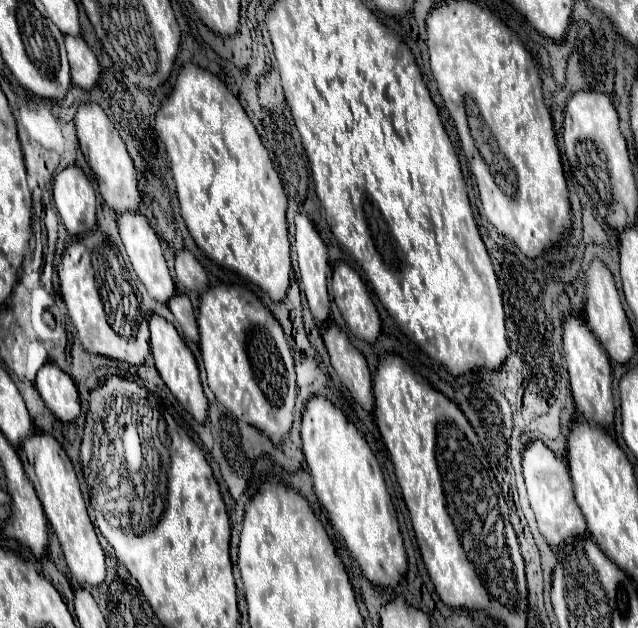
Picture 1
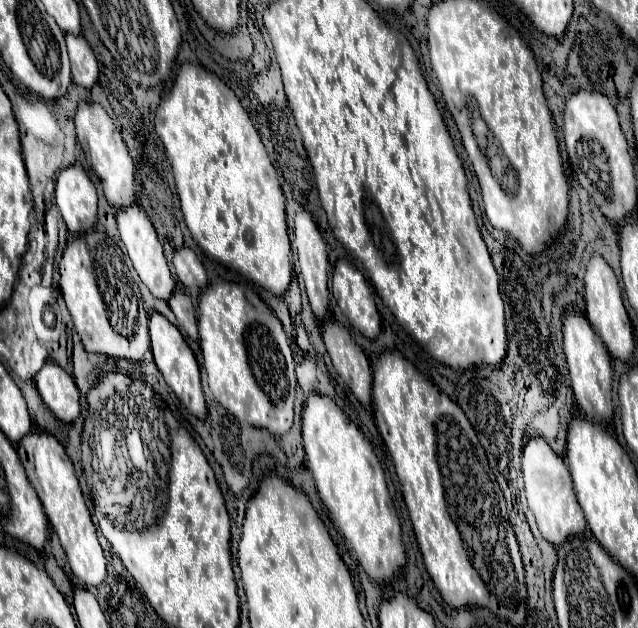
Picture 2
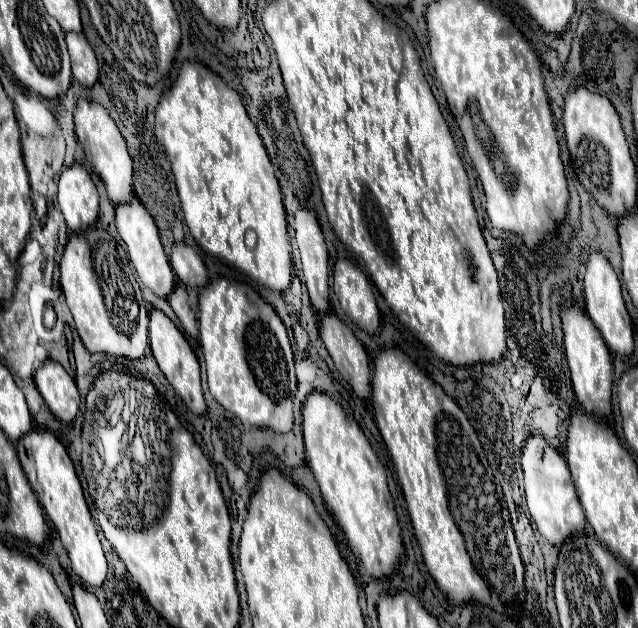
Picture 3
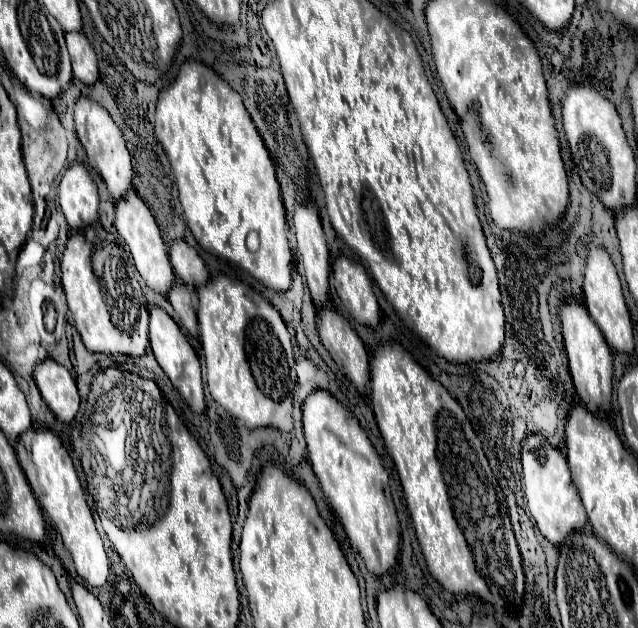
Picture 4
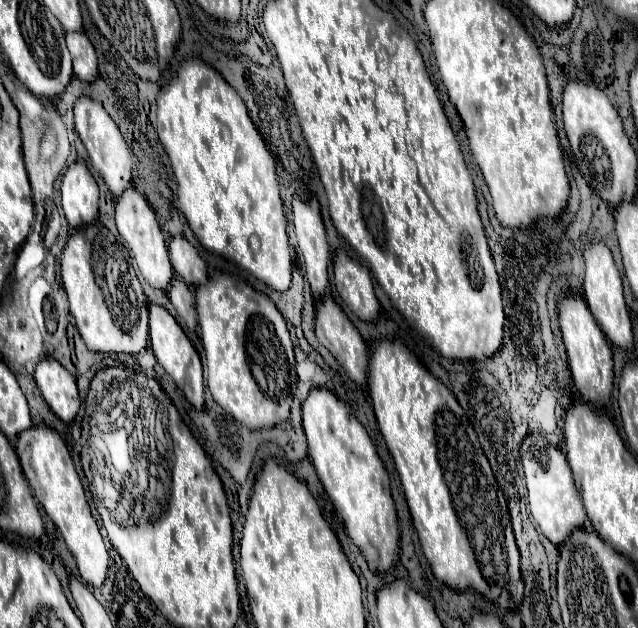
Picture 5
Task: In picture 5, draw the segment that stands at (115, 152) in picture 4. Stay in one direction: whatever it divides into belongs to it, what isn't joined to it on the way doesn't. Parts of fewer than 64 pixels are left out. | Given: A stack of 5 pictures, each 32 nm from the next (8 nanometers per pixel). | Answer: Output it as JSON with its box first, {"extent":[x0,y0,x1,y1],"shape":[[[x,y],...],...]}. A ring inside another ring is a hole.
{"extent":[74,96,132,198],"shape":[[[86,96],[76,100],[74,120],[76,120],[76,132],[88,150],[92,168],[104,178],[104,182],[106,182],[106,186],[114,198],[122,196],[122,192],[126,188],[130,188],[130,182],[132,182],[132,154],[130,154],[130,150],[122,138],[122,132],[118,130],[118,126],[110,118],[110,114],[102,108],[102,104],[94,102]]]}

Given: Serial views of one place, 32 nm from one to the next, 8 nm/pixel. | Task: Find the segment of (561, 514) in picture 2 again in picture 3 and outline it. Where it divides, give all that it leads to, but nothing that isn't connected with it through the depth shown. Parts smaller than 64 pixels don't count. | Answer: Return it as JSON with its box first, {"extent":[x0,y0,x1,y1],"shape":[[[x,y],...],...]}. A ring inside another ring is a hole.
{"extent":[522,436,586,546],"shape":[[[530,436],[522,446],[522,472],[524,472],[524,488],[528,510],[536,520],[540,534],[554,546],[560,546],[568,536],[584,532],[586,516],[578,502],[570,470],[566,460],[542,438]]]}

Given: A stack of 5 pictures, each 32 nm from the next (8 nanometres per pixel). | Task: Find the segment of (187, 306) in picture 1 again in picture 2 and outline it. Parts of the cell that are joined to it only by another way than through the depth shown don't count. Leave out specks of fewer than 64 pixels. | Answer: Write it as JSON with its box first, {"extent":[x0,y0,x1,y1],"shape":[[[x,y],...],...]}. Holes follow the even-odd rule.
{"extent":[168,288,198,340],"shape":[[[176,288],[176,292],[172,294],[172,298],[168,300],[168,306],[172,308],[182,332],[192,338],[192,340],[198,340],[198,324],[196,324],[196,312],[194,312],[194,306],[190,302],[190,298]]]}

